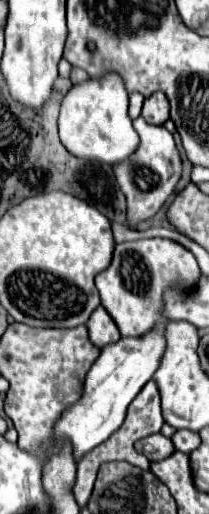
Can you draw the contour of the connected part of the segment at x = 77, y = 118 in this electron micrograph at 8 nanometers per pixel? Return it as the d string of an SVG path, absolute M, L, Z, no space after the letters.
M115 72L103 74L101 78L89 78L81 84L73 84L63 96L59 112L59 138L61 144L79 158L99 160L105 164L115 164L127 160L137 148L137 132L133 130L131 118L127 114L127 90Z

